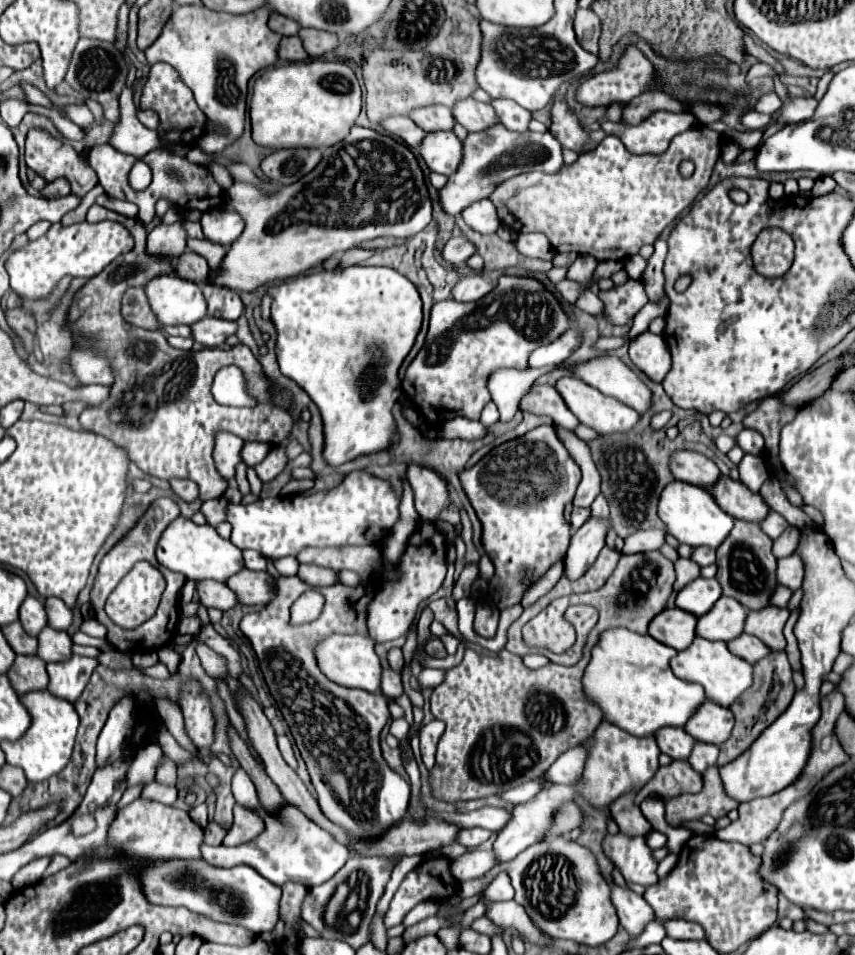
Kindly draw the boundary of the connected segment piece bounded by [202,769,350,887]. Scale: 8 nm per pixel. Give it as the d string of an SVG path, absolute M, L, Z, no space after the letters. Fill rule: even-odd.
M236 769L234 777L232 777L232 793L240 805L252 807L254 811L258 811L264 817L266 831L260 833L250 843L236 845L236 847L226 847L226 845L212 847L212 845L202 843L202 857L208 859L208 863L218 865L218 867L232 867L232 865L244 863L244 865L254 867L260 875L264 875L274 885L284 885L286 881L296 881L296 883L304 883L306 887L316 887L328 879L332 879L340 871L340 867L344 867L344 863L348 861L348 857L350 857L348 849L342 847L330 833L326 833L316 823L312 823L300 809L286 803L276 817L266 815L262 811L262 807L258 805L256 787L244 769Z

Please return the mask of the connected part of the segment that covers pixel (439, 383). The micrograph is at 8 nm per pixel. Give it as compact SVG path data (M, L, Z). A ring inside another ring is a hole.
M502 275L492 293L476 303L448 299L432 307L424 347L408 365L402 389L408 395L414 393L410 403L418 407L432 429L454 417L478 419L482 407L492 399L486 387L490 375L504 367L528 369L530 353L558 339L566 329L568 315L554 293L546 291L536 279ZM428 407L434 411L428 413Z

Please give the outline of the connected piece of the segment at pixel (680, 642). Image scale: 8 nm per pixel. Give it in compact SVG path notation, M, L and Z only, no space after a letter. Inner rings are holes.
M670 607L650 621L648 635L676 651L684 651L696 637L696 617L678 607Z

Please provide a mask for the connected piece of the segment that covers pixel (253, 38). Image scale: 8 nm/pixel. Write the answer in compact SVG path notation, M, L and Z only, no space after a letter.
M182 5L172 11L172 17L166 21L166 27L162 29L162 35L152 43L150 49L146 49L146 61L150 65L162 61L172 65L178 73L180 79L192 89L194 99L198 107L206 113L212 125L224 127L228 130L226 135L219 135L216 132L206 132L199 141L199 147L207 153L219 153L228 145L232 145L244 131L244 115L246 115L246 83L254 73L260 69L266 69L276 63L278 59L278 43L280 35L268 29L268 15L270 9L266 5L258 7L258 11L252 13L242 13L242 15L232 15L232 13L216 13L210 11L202 5Z

